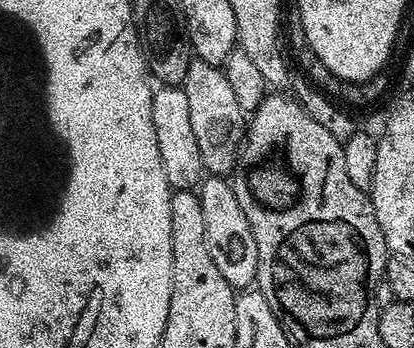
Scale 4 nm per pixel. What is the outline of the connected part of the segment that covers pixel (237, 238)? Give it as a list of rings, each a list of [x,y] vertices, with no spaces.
[[[208,175],[200,183],[197,195],[201,202],[201,214],[205,218],[205,246],[209,246],[209,258],[213,258],[221,278],[225,278],[232,289],[250,289],[256,283],[257,241],[253,239],[253,230],[249,226],[249,218],[245,218],[245,210],[241,210],[241,202],[237,202],[232,181]]]

